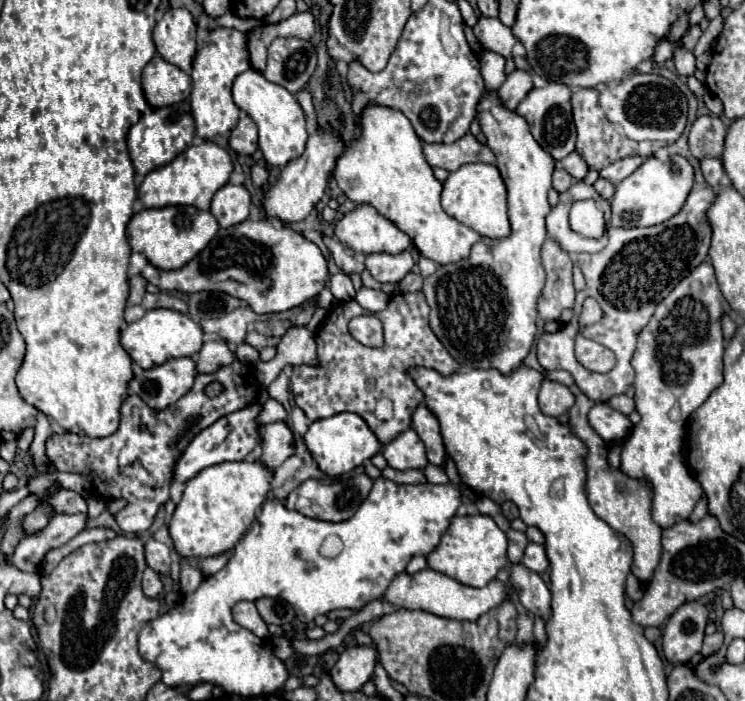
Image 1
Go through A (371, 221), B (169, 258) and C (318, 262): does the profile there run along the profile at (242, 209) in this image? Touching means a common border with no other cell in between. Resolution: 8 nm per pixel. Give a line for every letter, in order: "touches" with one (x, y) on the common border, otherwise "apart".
A: apart
B: touches (215, 218)
C: touches (233, 225)

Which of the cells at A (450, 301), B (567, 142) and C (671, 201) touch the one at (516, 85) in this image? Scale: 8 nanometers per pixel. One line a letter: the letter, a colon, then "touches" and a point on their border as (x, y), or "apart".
A: touches (501, 105)
B: touches (523, 99)
C: apart

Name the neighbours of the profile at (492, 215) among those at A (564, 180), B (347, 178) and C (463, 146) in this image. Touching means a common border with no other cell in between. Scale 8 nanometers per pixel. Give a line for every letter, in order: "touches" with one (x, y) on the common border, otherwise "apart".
A: apart
B: touches (454, 217)
C: touches (473, 162)

